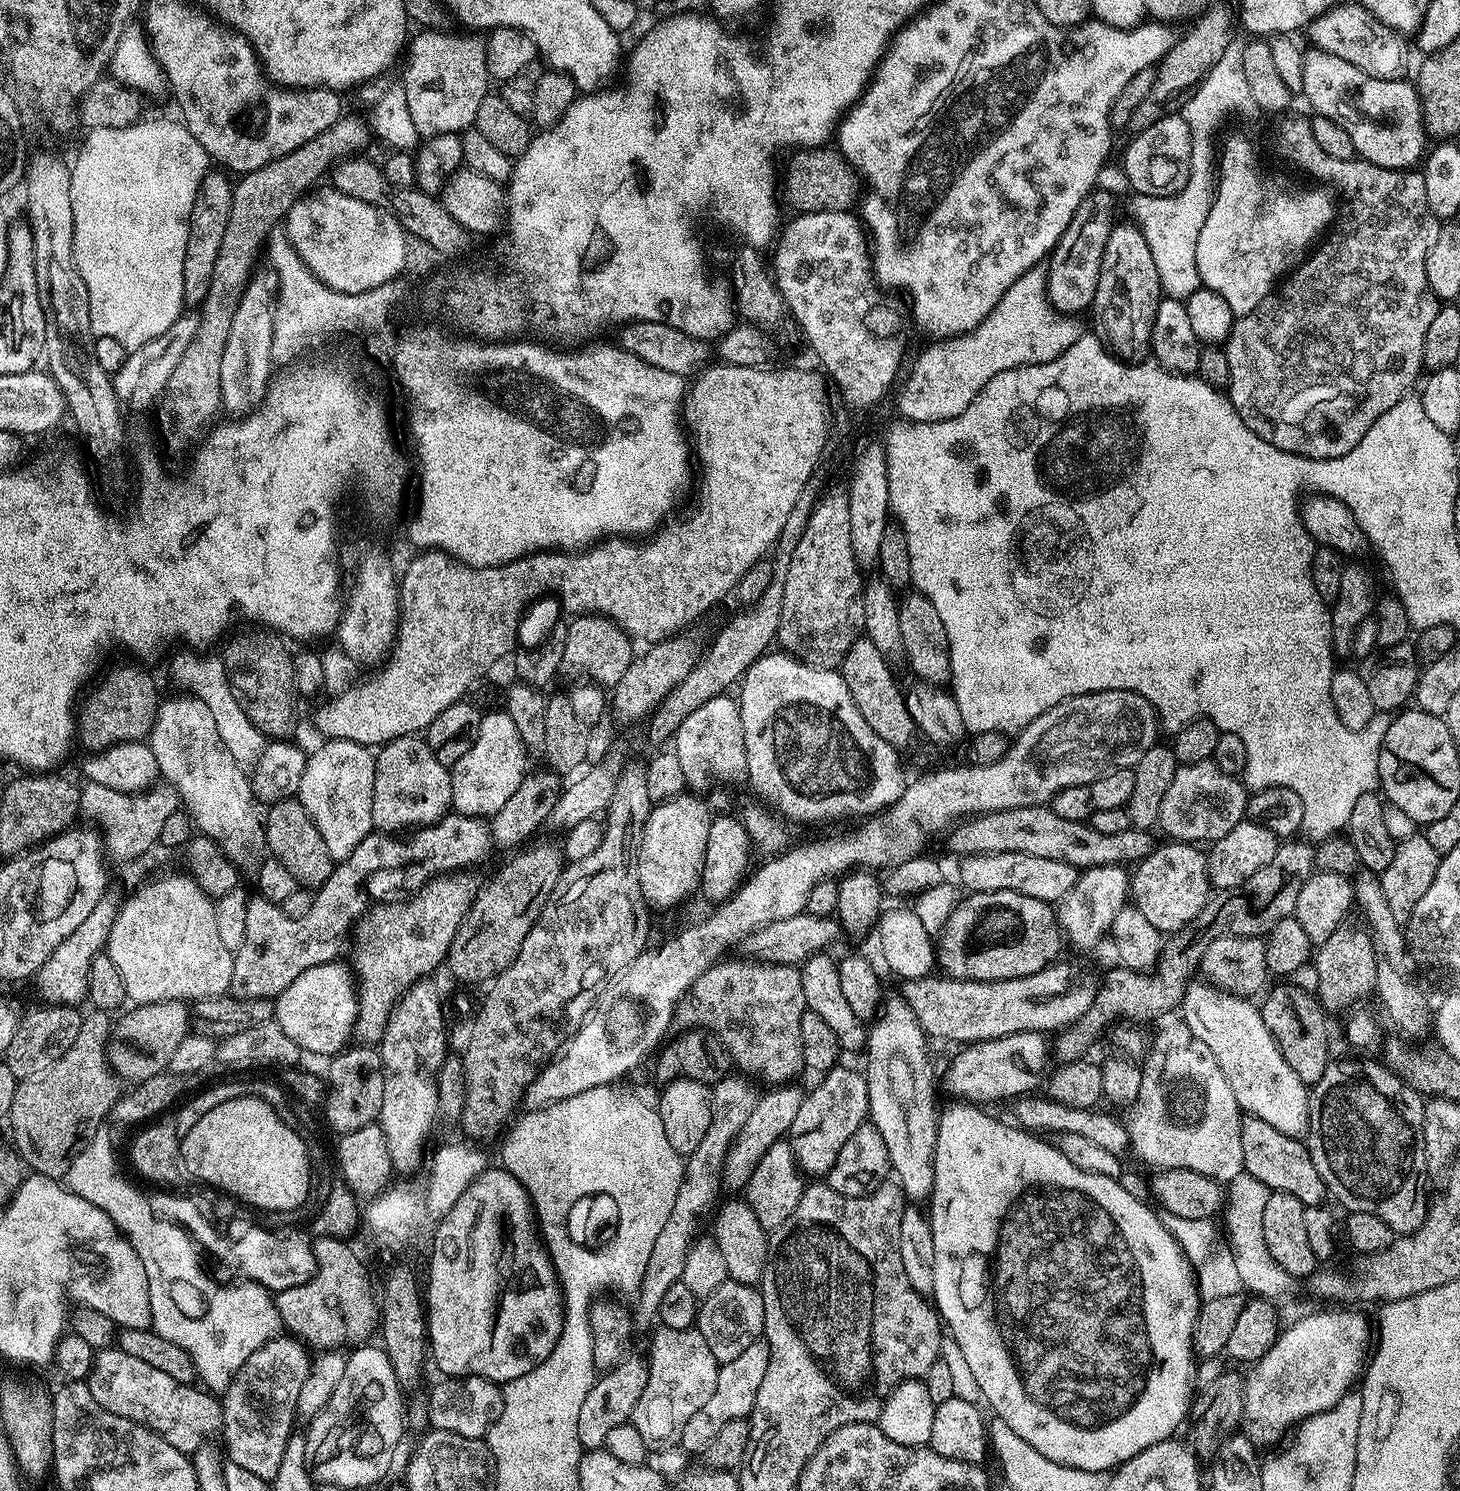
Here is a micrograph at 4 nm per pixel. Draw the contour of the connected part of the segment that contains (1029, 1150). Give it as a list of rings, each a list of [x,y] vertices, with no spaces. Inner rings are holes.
[[[952,1103],[956,1104],[950,1105],[945,1112],[943,1109],[938,1116],[936,1152],[933,1154],[934,1180],[930,1197],[932,1209],[927,1209],[926,1212],[930,1222],[930,1230],[934,1234],[934,1286],[930,1296],[934,1301],[936,1311],[940,1313],[941,1321],[946,1325],[947,1331],[948,1328],[952,1331],[949,1332],[951,1339],[956,1340],[958,1347],[962,1349],[962,1358],[966,1358],[966,1363],[970,1366],[970,1374],[974,1374],[975,1380],[978,1381],[978,1390],[983,1390],[986,1393],[989,1409],[993,1413],[996,1411],[994,1413],[995,1419],[1006,1422],[1006,1426],[1010,1426],[1010,1430],[1014,1430],[1014,1434],[1018,1434],[1018,1438],[1022,1438],[1022,1442],[1030,1442],[1030,1446],[1034,1446],[1034,1450],[1038,1450],[1038,1454],[1042,1454],[1042,1458],[1050,1458],[1050,1462],[1058,1462],[1067,1468],[1090,1470],[1091,1472],[1115,1470],[1130,1458],[1134,1458],[1134,1454],[1142,1454],[1142,1450],[1146,1450],[1146,1446],[1154,1446],[1163,1440],[1173,1439],[1177,1435],[1176,1427],[1183,1422],[1184,1415],[1187,1414],[1188,1407],[1192,1404],[1192,1360],[1194,1361],[1192,1330],[1202,1303],[1201,1296],[1197,1291],[1193,1270],[1188,1265],[1179,1244],[1169,1235],[1157,1213],[1155,1211],[1152,1213],[1144,1200],[1134,1198],[1133,1194],[1124,1190],[1120,1180],[1111,1180],[1100,1174],[1086,1174],[1086,1170],[1078,1170],[1078,1166],[1074,1166],[1074,1162],[1070,1162],[1070,1158],[1066,1158],[1066,1154],[1062,1154],[1055,1143],[1047,1144],[1044,1141],[1047,1139],[1025,1131],[1015,1123],[1003,1124],[1002,1121],[995,1120],[994,1117],[987,1116],[980,1109],[983,1107],[977,1106],[975,1103]]]

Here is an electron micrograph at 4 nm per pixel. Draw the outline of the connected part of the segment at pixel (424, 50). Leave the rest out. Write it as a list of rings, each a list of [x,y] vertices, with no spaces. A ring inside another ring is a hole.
[[[420,30],[411,37],[410,40],[410,52],[412,48],[412,54],[408,58],[408,69],[404,72],[404,85],[402,85],[402,91],[404,94],[404,106],[410,108],[410,122],[414,122],[416,127],[416,135],[420,138],[427,138],[429,136],[437,136],[438,134],[446,134],[447,132],[454,132],[457,134],[463,133],[464,129],[471,128],[475,125],[476,115],[478,114],[478,106],[482,106],[482,98],[489,95],[490,77],[486,70],[486,54],[484,53],[485,41],[483,39],[475,40],[475,35],[468,35],[470,37],[463,40],[460,36],[450,36],[447,31],[440,30]]]

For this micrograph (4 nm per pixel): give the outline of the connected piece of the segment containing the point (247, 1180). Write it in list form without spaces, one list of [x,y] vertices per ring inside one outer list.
[[[244,1096],[234,1098],[232,1101],[223,1102],[220,1106],[215,1106],[214,1110],[205,1114],[194,1124],[190,1133],[183,1136],[180,1142],[180,1153],[184,1159],[184,1167],[187,1175],[190,1177],[197,1176],[202,1183],[208,1184],[209,1189],[215,1190],[217,1193],[223,1194],[225,1197],[231,1198],[233,1201],[245,1200],[248,1204],[253,1204],[257,1210],[268,1211],[294,1211],[303,1209],[308,1201],[308,1191],[311,1190],[311,1162],[308,1160],[308,1146],[305,1137],[300,1137],[301,1133],[295,1128],[284,1125],[282,1118],[275,1112],[264,1100],[260,1100],[258,1096]]]

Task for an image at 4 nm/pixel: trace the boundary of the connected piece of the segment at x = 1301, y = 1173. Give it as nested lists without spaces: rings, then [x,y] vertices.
[[[1241,1115],[1240,1125],[1244,1171],[1258,1178],[1258,1182],[1262,1182],[1273,1192],[1294,1194],[1294,1198],[1298,1198],[1298,1202],[1305,1206],[1320,1206],[1325,1203],[1326,1189],[1322,1178],[1318,1170],[1314,1170],[1314,1162],[1307,1147],[1297,1137],[1274,1130],[1270,1122],[1262,1122],[1262,1118],[1257,1116]]]

